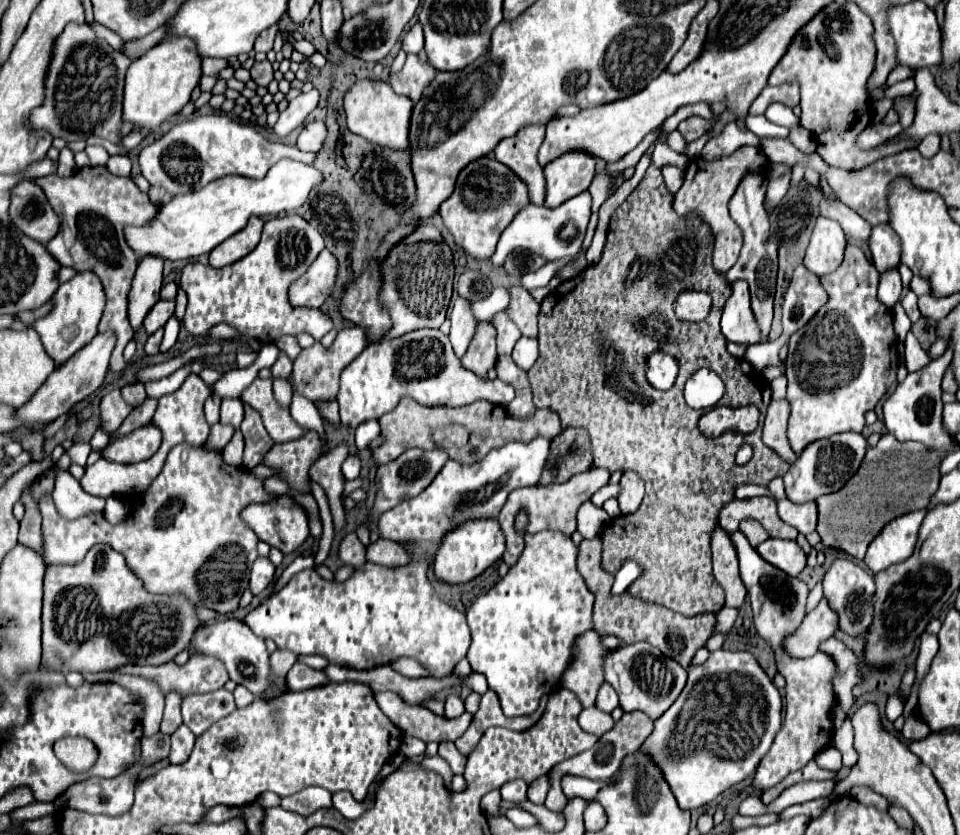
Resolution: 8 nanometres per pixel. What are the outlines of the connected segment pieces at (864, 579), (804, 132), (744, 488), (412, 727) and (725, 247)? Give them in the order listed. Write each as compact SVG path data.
M838 557L826 571L822 587L824 587L824 595L830 601L830 607L834 607L834 611L840 615L840 629L848 635L862 637L864 631L868 631L870 621L872 621L870 597L874 593L874 577L870 577L870 573L864 571L862 567L858 567L854 561L846 559L846 557Z
M802 125L792 127L788 139L792 141L792 145L796 145L796 147L798 147L800 151L804 151L804 153L812 153L812 151L816 151L816 141L814 141L812 133L810 133L808 129L804 129Z
M746 484L746 485L737 485L735 489L735 498L743 499L750 498L755 496L769 496L772 497L770 491L766 487Z
M391 691L378 692L376 702L384 714L403 732L420 732L418 735L430 741L456 741L470 725L472 715L464 713L456 719L446 719L422 706L405 703Z
M742 147L738 151L734 151L730 157L722 157L718 161L704 161L702 157L696 157L690 167L686 169L684 175L684 185L680 187L680 191L674 197L674 211L680 217L686 215L696 215L702 221L706 221L712 229L714 235L714 251L712 251L712 263L716 271L726 271L730 269L740 253L742 247L742 231L740 227L732 221L730 213L728 213L728 201L734 195L740 179L744 177L744 171L762 171L766 169L766 155L764 151L760 151L760 147Z

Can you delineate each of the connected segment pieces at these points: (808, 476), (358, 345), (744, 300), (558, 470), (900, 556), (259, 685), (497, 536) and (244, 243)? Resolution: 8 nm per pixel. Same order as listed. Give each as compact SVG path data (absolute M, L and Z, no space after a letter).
M846 431L846 433L836 433L826 439L812 441L792 463L790 471L784 475L784 485L788 499L794 503L806 503L812 499L818 499L824 493L832 493L842 489L848 479L860 469L864 455L866 455L866 439L862 433L856 431Z
M354 325L354 327L348 327L348 329L342 329L342 331L336 335L332 347L328 347L328 349L322 347L322 343L314 343L312 347L302 349L300 355L298 355L296 361L294 361L294 373L292 373L292 377L294 377L294 387L296 387L298 395L302 395L302 397L306 397L306 399L312 399L312 401L336 397L338 379L340 379L342 369L344 369L352 359L356 359L356 357L362 353L364 347L366 347L366 343L364 343L364 331L360 331L360 327Z
M744 279L732 283L732 295L728 297L722 313L722 333L728 341L734 343L760 343L760 329L756 327L750 309L750 293Z
M564 429L550 443L550 455L546 459L540 485L564 483L576 473L588 471L592 465L592 447L588 433L580 429Z
M926 509L910 511L906 515L900 515L884 525L884 529L874 537L874 541L868 545L866 551L866 565L878 573L892 563L900 563L908 559L914 551L914 543L918 537L920 523L926 515Z
M230 617L230 619L224 619L224 621L212 623L212 625L200 625L194 631L188 649L220 659L226 665L230 679L236 681L236 683L244 683L256 697L260 697L260 699L272 699L272 697L276 697L268 689L272 675L270 675L270 667L268 667L270 653L266 651L264 639L256 637L242 619Z
M480 519L466 525L460 525L456 531L444 537L440 545L440 553L436 553L434 575L438 581L448 585L460 585L472 581L480 573L484 573L492 563L496 563L504 553L504 535L496 519Z
M252 217L242 231L228 237L224 243L220 243L218 247L214 247L210 251L210 265L212 267L226 267L226 265L246 257L258 245L262 225L264 225L264 221L260 217Z

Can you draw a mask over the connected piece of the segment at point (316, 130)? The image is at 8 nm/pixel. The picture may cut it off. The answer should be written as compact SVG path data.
M316 121L316 123L306 123L300 137L298 137L298 149L302 151L314 151L318 153L326 141L328 129L324 125L324 121Z

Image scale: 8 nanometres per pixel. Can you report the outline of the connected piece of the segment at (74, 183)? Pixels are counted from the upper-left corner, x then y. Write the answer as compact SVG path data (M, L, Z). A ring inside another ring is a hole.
M84 167L66 179L48 175L36 179L36 183L40 183L40 187L46 191L46 197L60 219L60 231L46 243L50 255L60 265L80 265L80 271L96 271L106 287L108 303L100 319L98 333L114 331L116 347L110 357L110 369L122 371L126 365L122 351L134 335L128 319L128 293L138 269L138 255L126 243L124 229L128 225L148 225L156 217L158 207L136 187L132 177L116 177L106 167Z

